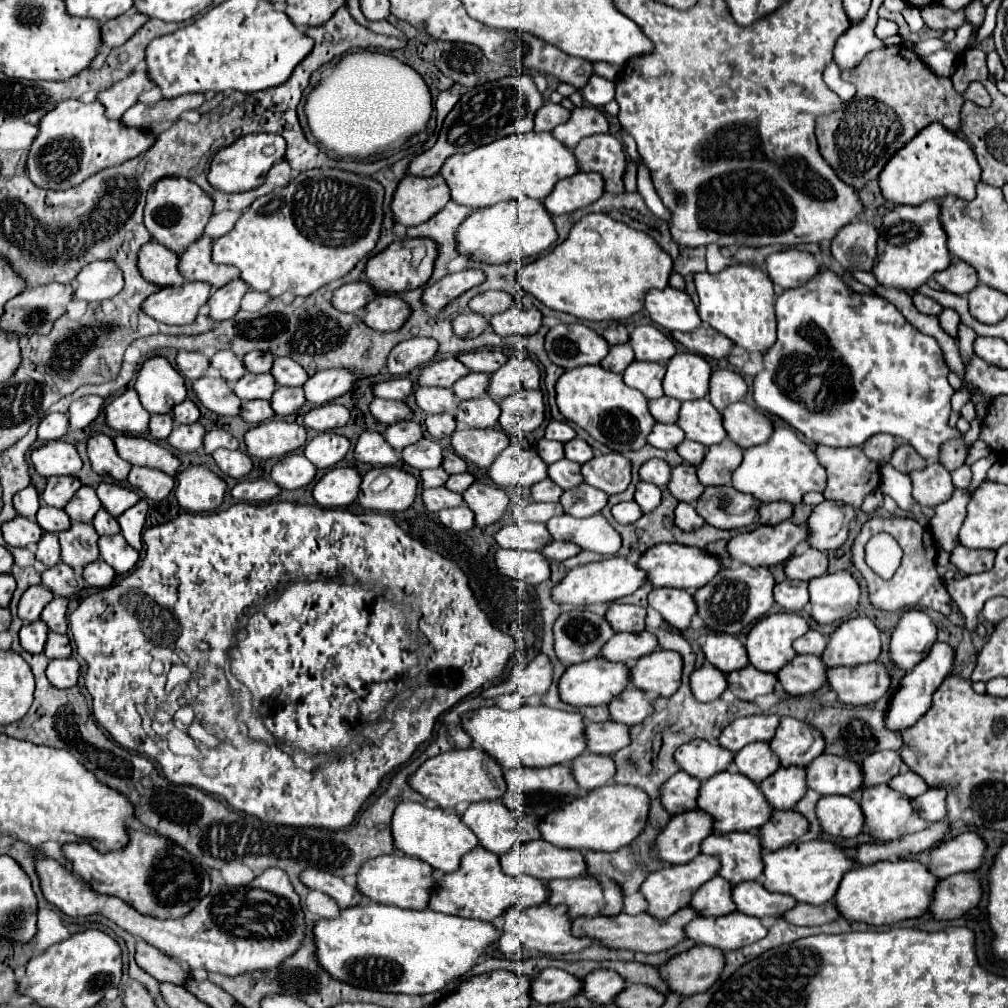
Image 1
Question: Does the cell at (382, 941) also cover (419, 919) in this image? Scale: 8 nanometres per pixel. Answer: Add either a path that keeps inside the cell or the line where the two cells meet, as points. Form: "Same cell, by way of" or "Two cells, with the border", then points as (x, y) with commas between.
Same cell, by way of (381, 934)

